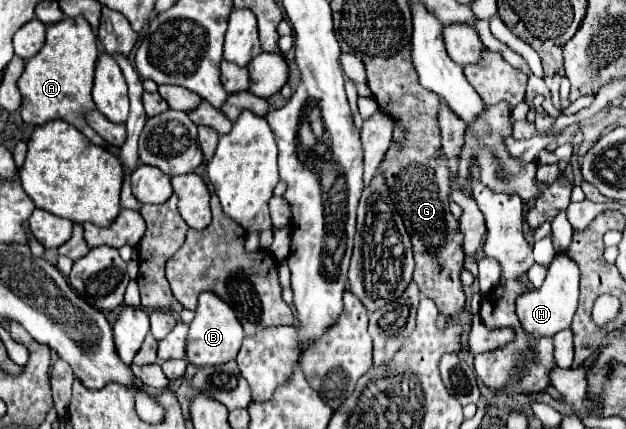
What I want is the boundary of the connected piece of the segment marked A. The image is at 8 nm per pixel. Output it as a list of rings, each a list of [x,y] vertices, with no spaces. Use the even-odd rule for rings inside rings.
[[[65,17],[55,25],[49,25],[43,49],[25,63],[25,71],[17,83],[23,95],[21,119],[29,125],[43,125],[51,119],[63,119],[81,129],[85,135],[91,133],[83,115],[95,109],[95,103],[91,99],[91,87],[97,57],[97,37],[83,17]]]

